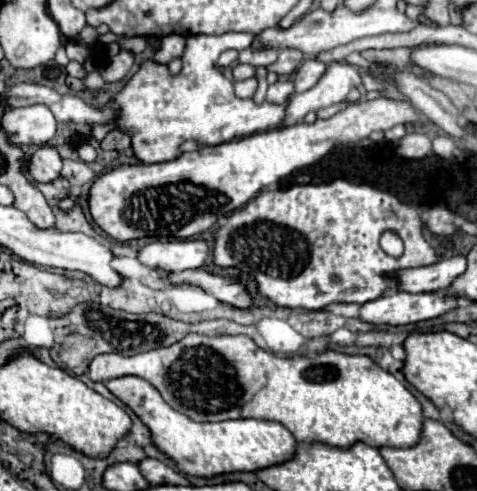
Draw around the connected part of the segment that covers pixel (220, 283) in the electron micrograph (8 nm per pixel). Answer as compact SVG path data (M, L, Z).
M201 268L185 270L185 272L179 272L179 274L167 274L167 278L175 284L189 282L189 284L201 286L203 290L207 290L209 294L213 294L221 302L227 302L235 308L251 308L251 296L247 294L245 286L237 278L211 274L211 272L205 272Z

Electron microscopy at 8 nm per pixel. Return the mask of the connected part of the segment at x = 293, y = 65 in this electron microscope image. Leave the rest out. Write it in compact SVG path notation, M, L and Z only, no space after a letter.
M281 50L277 62L267 66L267 70L275 72L279 76L289 76L299 68L301 62L303 62L303 54L299 50Z

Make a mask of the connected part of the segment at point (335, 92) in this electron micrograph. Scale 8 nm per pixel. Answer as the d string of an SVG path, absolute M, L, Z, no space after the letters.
M331 62L325 70L325 76L307 92L293 94L289 98L289 108L285 110L285 120L281 128L293 126L303 120L305 114L317 112L331 104L339 104L347 98L351 88L361 86L359 68L343 62Z

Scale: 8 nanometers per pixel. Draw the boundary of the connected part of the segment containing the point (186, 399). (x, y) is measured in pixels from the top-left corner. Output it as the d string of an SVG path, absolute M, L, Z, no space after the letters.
M189 334L173 346L155 348L137 356L99 354L89 366L89 378L93 382L107 382L129 374L151 382L173 410L189 416L195 422L223 422L237 418L273 420L287 426L297 438L297 442L309 444L317 442L337 448L349 448L355 442L363 442L373 448L411 448L419 444L425 420L423 406L413 396L413 392L393 374L375 364L369 356L349 356L343 352L327 350L317 358L283 358L259 348L249 336Z

